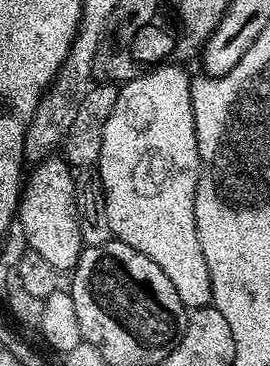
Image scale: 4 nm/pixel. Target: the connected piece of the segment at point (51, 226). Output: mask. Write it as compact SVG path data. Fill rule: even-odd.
M53 154L41 164L35 165L31 172L20 194L18 228L20 224L20 232L28 243L25 245L31 251L42 254L42 258L46 258L46 262L50 262L50 266L54 266L57 272L71 273L86 247L76 213L74 169L59 155Z

